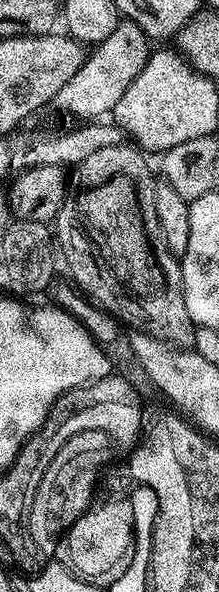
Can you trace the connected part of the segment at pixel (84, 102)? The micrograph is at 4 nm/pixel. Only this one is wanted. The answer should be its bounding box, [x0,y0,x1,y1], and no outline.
[52,19,152,122]

